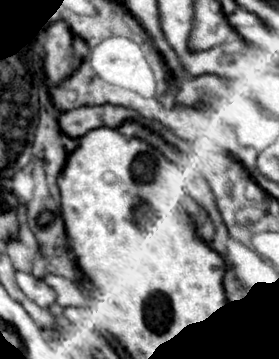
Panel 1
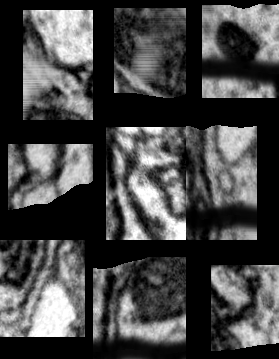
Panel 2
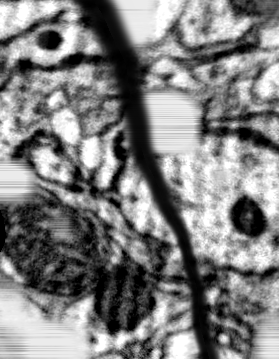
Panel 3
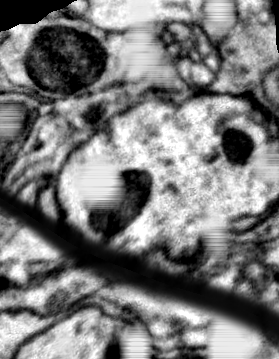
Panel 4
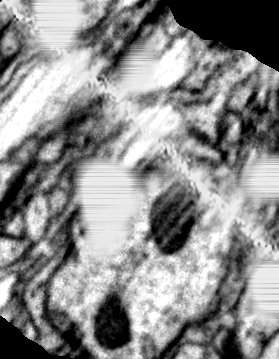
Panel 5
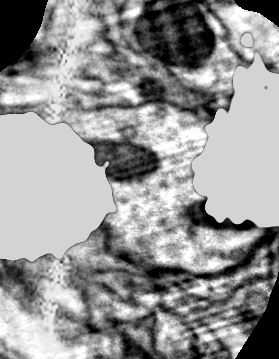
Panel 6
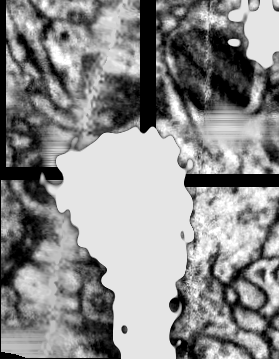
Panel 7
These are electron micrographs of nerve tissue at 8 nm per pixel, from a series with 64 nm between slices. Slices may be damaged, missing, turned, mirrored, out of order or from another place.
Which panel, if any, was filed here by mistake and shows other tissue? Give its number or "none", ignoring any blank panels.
7

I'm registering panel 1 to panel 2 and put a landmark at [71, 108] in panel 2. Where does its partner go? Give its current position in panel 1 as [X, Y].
[40, 125]

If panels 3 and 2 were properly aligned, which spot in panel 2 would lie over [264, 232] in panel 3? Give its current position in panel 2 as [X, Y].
[224, 32]

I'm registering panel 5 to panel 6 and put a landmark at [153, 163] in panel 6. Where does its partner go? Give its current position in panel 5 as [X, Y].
[168, 242]

